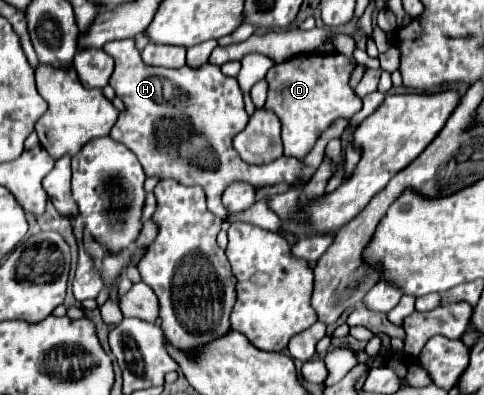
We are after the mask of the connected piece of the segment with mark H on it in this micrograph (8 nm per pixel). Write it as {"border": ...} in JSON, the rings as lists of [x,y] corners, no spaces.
{"border":[[[131,38],[107,42],[103,50],[115,60],[109,86],[125,104],[109,136],[137,156],[145,176],[173,178],[183,186],[201,186],[209,210],[219,218],[227,216],[221,204],[221,194],[227,184],[247,182],[259,188],[293,178],[293,190],[301,190],[311,180],[311,172],[303,160],[281,156],[269,164],[251,166],[239,158],[233,148],[233,136],[245,128],[249,116],[245,114],[237,80],[225,76],[219,66],[203,64],[197,70],[189,66],[177,70],[149,66],[141,60]]]}

